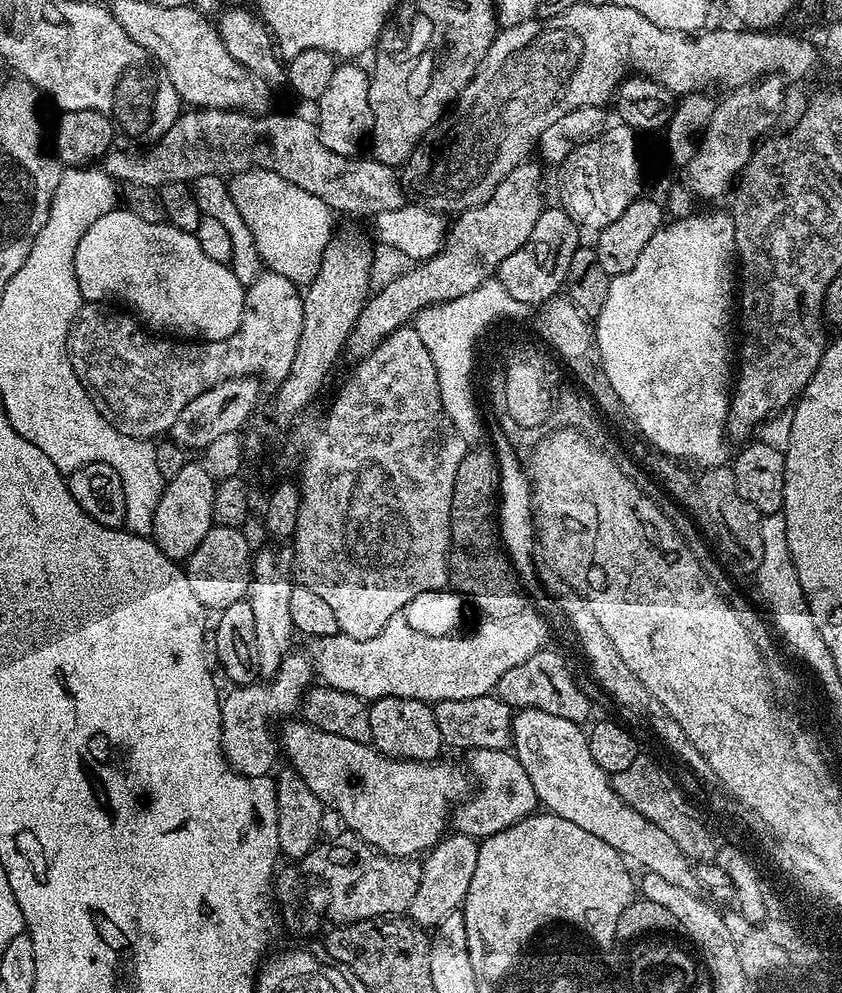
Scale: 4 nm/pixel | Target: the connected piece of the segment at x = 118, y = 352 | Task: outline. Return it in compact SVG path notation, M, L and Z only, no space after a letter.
M269 270L261 271L260 277L247 285L242 322L238 330L225 340L181 342L176 338L161 338L145 331L135 315L127 311L115 312L112 308L115 307L100 302L88 302L81 307L72 331L68 333L68 357L76 377L96 401L105 418L122 434L141 438L155 437L155 432L167 433L174 418L178 418L178 414L182 414L182 410L186 410L186 406L198 398L198 394L210 390L223 380L232 380L236 376L256 378L261 376L259 372L274 382L285 380L298 350L304 318L301 289L281 274Z

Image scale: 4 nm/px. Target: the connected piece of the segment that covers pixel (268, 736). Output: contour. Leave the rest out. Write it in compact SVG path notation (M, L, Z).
M296 650L285 656L280 671L275 673L273 684L263 684L257 682L243 686L233 687L229 696L225 695L220 702L220 745L224 747L224 756L228 759L228 767L233 772L240 773L245 778L264 778L264 775L272 768L272 763L278 756L278 744L274 739L274 732L268 729L268 715L271 712L277 712L280 718L288 718L293 715L292 712L301 707L302 697L309 691L311 680L314 680L314 669L311 660L303 651Z

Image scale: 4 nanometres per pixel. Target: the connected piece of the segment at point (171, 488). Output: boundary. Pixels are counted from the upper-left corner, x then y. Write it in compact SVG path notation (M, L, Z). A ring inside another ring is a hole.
M185 462L178 475L165 483L158 510L154 510L151 539L156 541L158 550L162 550L166 558L177 562L187 561L202 542L202 538L206 538L208 531L214 527L212 503L216 486L217 481L212 479L200 462Z

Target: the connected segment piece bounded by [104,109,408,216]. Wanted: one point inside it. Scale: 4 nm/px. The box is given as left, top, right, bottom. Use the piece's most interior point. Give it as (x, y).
(224, 142)

